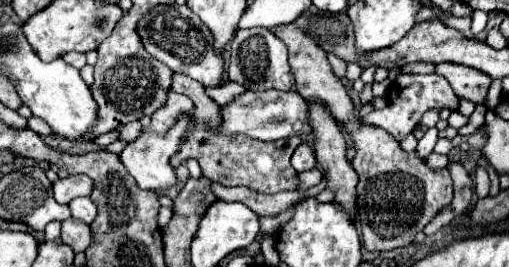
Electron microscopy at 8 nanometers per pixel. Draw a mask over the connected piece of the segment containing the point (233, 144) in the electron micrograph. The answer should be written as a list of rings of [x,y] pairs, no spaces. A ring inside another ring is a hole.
[[[174,74],[172,90],[192,98],[192,102],[194,102],[194,124],[192,124],[190,136],[180,146],[178,154],[172,156],[174,168],[178,168],[182,160],[194,158],[194,160],[198,160],[202,174],[212,182],[220,182],[222,186],[246,186],[246,188],[252,188],[254,192],[262,192],[262,194],[298,188],[298,174],[292,168],[290,158],[292,158],[294,150],[298,148],[298,144],[302,144],[300,136],[292,136],[292,138],[284,138],[284,140],[276,140],[276,142],[260,142],[260,140],[252,140],[244,134],[236,134],[236,136],[234,134],[208,134],[206,128],[216,126],[216,122],[220,122],[220,104],[216,104],[206,94],[206,90],[204,90],[204,86],[200,86],[200,82],[188,78],[186,74]]]

